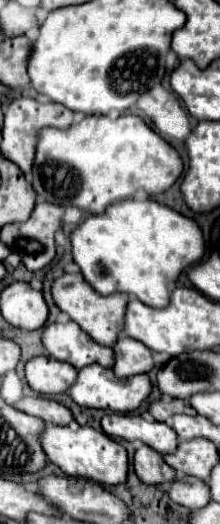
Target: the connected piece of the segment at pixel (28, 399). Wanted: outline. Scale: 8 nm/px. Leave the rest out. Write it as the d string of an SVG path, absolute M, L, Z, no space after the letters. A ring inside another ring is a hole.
M24 396L22 400L16 402L16 408L42 418L46 424L70 424L72 414L66 410L62 404L48 396Z

